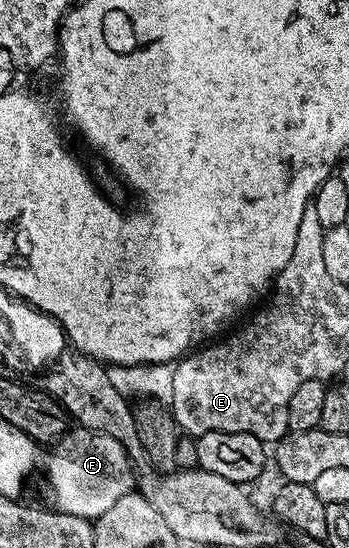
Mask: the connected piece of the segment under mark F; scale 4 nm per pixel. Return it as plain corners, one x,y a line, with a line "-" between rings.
77,426
65,433
52,445
53,453
49,456
49,492
53,495
52,507
59,512
75,514
79,518
96,522
100,516
107,514
119,498
123,498
135,488
134,461
130,459
124,447
105,433
90,432

